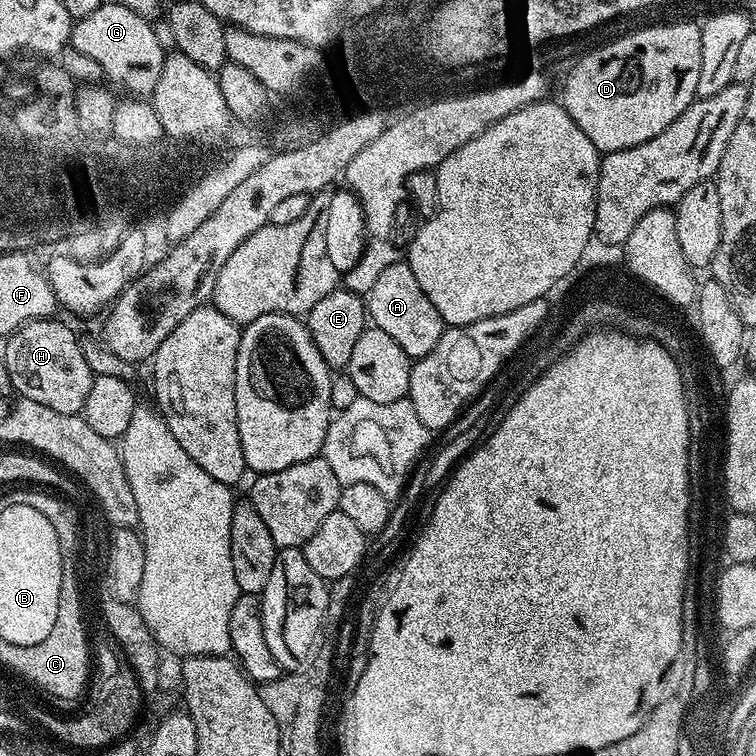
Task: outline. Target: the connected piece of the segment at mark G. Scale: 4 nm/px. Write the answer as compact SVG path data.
M101 2L94 14L77 19L72 26L70 46L86 54L86 58L94 58L105 77L112 79L129 97L151 97L154 86L158 86L166 52L158 44L150 21L118 2Z

